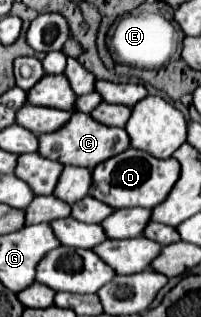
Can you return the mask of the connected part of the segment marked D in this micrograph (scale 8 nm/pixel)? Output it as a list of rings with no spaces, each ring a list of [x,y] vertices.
[[[128,148],[122,154],[108,158],[104,162],[100,162],[94,170],[92,170],[92,178],[94,184],[98,184],[100,180],[108,180],[110,182],[110,192],[102,194],[102,192],[92,192],[92,196],[112,208],[130,208],[130,206],[142,206],[142,208],[154,208],[160,202],[164,202],[166,194],[170,194],[174,182],[178,180],[180,174],[180,166],[176,158],[166,158],[166,160],[158,160],[154,156],[150,156],[148,152],[136,150],[136,148]]]

